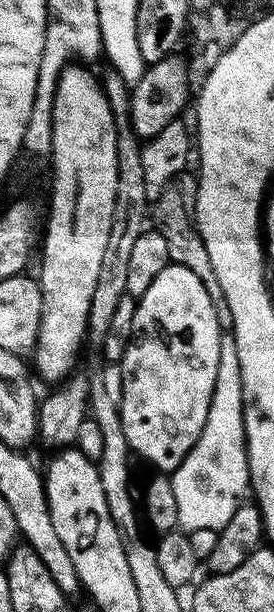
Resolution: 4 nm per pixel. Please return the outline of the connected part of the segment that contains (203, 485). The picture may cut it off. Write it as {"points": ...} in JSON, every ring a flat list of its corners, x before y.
{"points":[[231,331,220,333,220,357,218,358,218,378,214,386,214,394,210,402,210,414,206,418,206,426,202,426,202,434,198,442,186,454,186,458,171,473,174,486,174,498,178,502,178,525,185,533,196,530,214,530,219,533,221,528,234,518,234,510,245,499,244,491,250,488,248,474,248,444,244,440,244,395,242,394,242,370,238,366,238,346]]}

